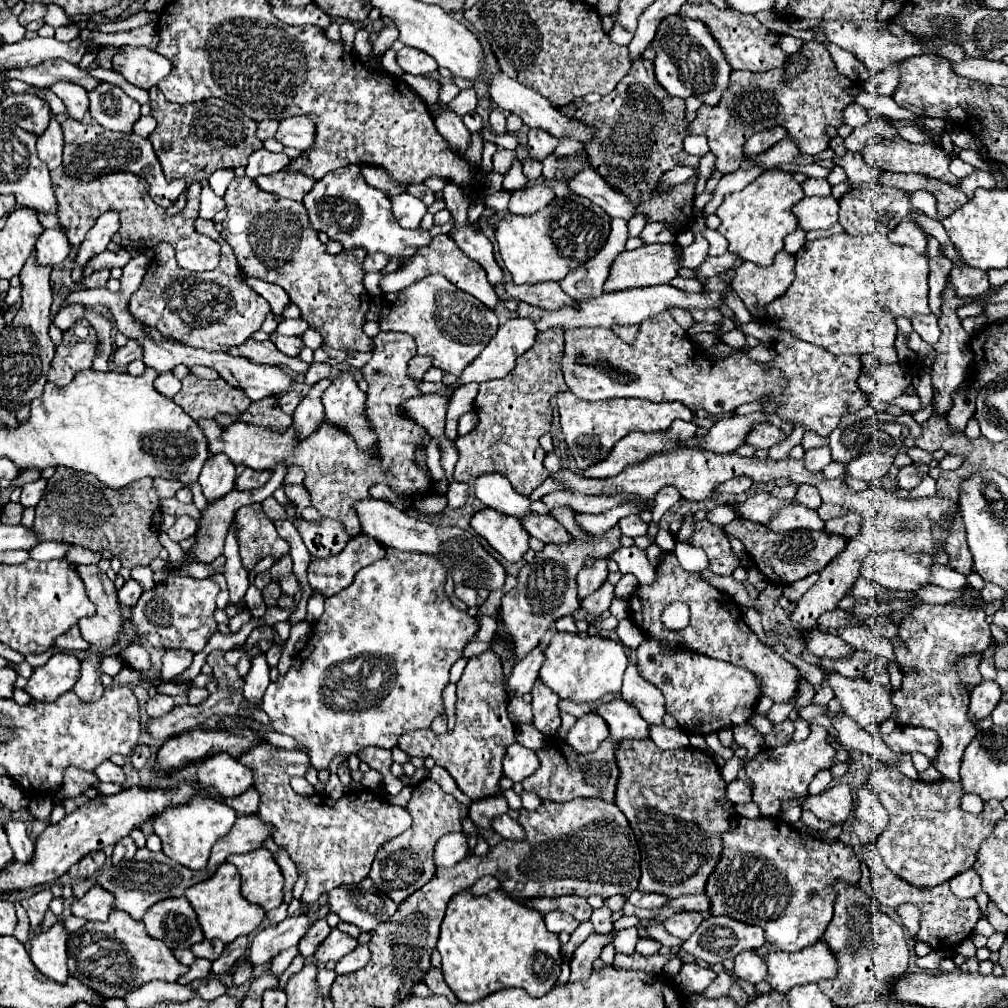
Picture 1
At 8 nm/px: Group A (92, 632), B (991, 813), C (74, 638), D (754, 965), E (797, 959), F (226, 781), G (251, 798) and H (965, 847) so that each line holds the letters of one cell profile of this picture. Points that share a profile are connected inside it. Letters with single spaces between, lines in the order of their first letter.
A
B H
C
D
E
F
G

